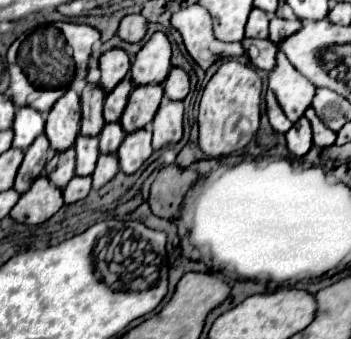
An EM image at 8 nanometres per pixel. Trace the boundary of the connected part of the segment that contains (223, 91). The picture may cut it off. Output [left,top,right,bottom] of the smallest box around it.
[198,60,262,158]

